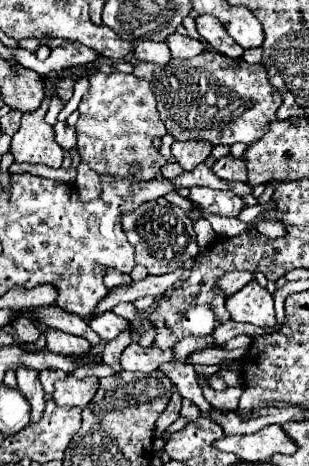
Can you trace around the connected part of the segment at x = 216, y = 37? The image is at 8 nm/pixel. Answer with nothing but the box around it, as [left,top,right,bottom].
[197,16,243,58]

